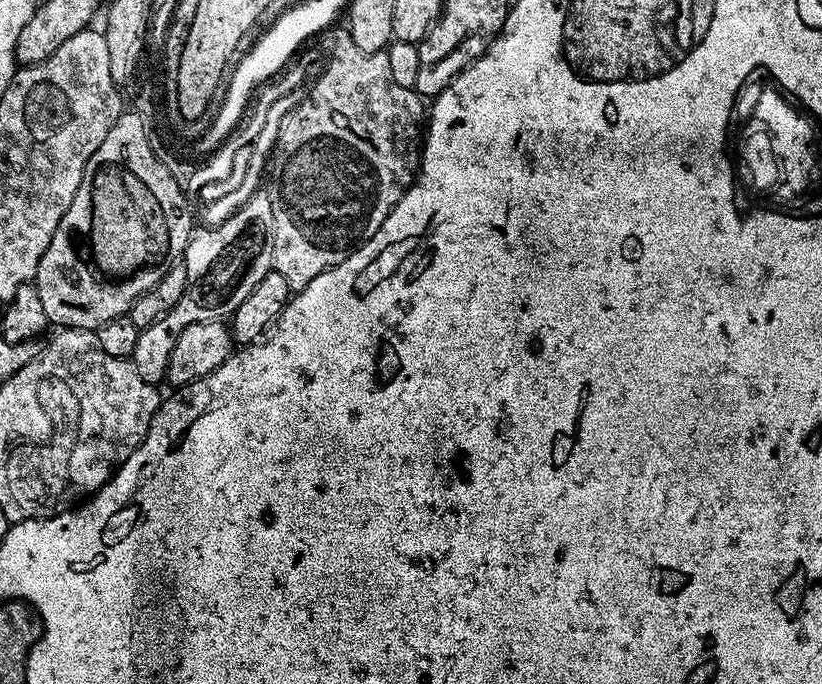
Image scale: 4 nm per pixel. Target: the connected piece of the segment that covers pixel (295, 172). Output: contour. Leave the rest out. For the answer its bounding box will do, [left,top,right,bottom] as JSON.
[270,26,426,290]

